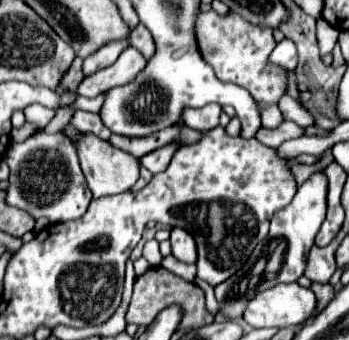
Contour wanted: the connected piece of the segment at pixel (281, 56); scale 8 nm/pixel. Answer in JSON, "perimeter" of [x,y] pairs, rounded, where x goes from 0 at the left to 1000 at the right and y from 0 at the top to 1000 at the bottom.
{"perimeter":[[[814,112],[808,124],[797,124],[791,129],[791,141],[785,141],[785,153],[774,159],[774,182],[779,188],[791,188],[791,194],[808,194],[808,200],[819,200],[819,206],[842,206],[848,200],[848,135],[842,135],[842,124],[837,118],[825,118],[825,112]]]}

